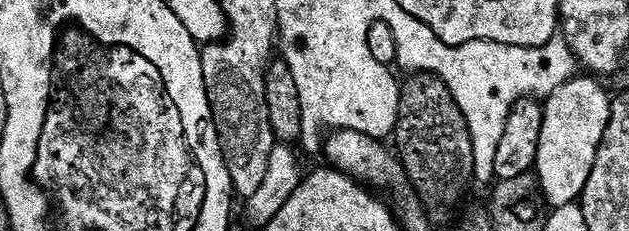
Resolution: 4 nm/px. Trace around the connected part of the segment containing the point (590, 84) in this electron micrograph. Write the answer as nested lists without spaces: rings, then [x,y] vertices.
[[[590,76],[574,77],[543,103],[544,119],[534,173],[540,179],[545,199],[572,202],[581,197],[580,181],[592,170],[610,109],[610,94],[596,82],[599,81]]]

